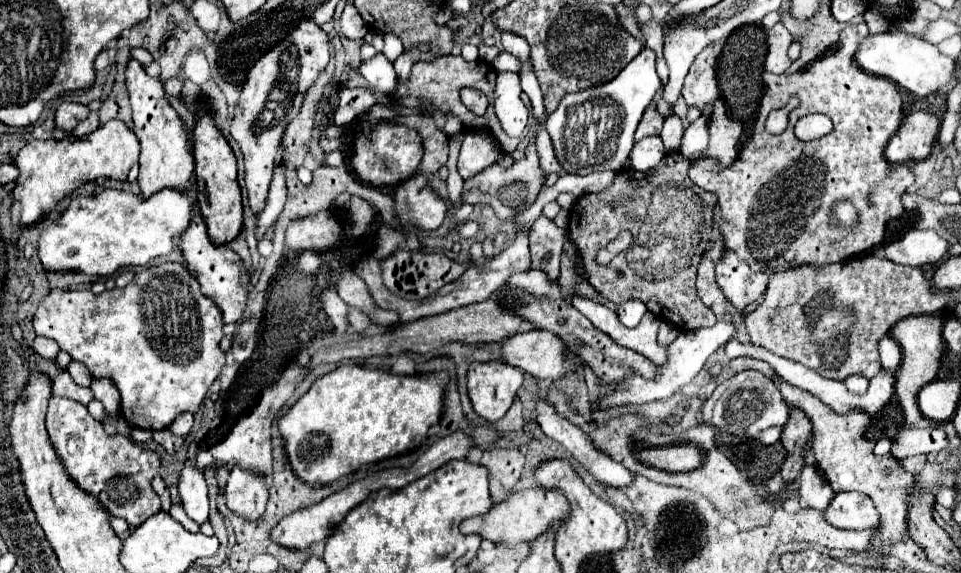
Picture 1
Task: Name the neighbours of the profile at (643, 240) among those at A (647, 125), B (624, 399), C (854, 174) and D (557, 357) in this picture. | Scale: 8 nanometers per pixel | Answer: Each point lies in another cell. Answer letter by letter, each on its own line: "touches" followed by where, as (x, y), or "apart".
A: apart
B: touches (700, 327)
C: touches (710, 192)
D: apart

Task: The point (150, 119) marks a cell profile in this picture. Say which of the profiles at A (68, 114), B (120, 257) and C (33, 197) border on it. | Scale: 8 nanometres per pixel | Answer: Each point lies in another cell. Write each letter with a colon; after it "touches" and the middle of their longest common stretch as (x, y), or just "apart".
A: apart
B: touches (167, 188)
C: touches (139, 142)

